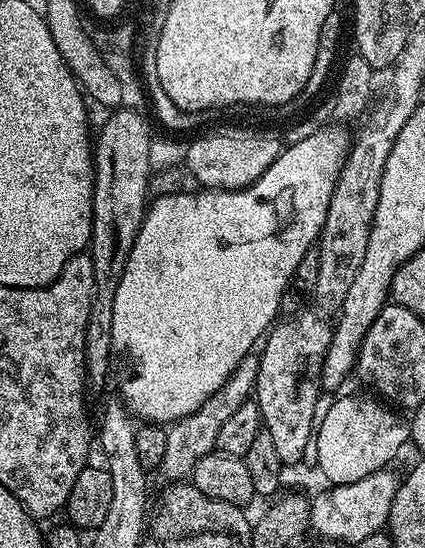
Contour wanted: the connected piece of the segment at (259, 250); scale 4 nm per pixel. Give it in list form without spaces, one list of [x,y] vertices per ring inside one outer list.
[[[336,126],[333,132],[324,128],[321,132],[312,132],[309,136],[302,137],[297,144],[292,144],[289,148],[287,145],[281,151],[280,157],[268,167],[266,174],[262,174],[262,178],[255,180],[249,188],[239,188],[236,192],[173,190],[167,194],[157,195],[151,201],[140,224],[138,238],[134,238],[134,250],[130,250],[130,258],[126,258],[126,270],[122,270],[122,282],[118,282],[118,294],[114,294],[112,368],[114,380],[120,383],[119,399],[123,400],[124,407],[133,417],[150,424],[168,426],[181,420],[186,414],[194,414],[194,410],[198,410],[198,406],[202,406],[202,402],[206,402],[206,398],[210,398],[210,394],[214,394],[214,390],[218,390],[222,382],[230,378],[238,362],[242,362],[242,358],[249,355],[257,347],[261,337],[273,327],[274,321],[281,315],[280,300],[292,280],[294,270],[298,270],[298,262],[302,262],[302,254],[306,254],[306,250],[310,250],[320,239],[320,228],[326,222],[326,214],[330,210],[330,198],[334,194],[336,178],[340,175],[348,157],[350,136],[340,128],[343,127]]]

